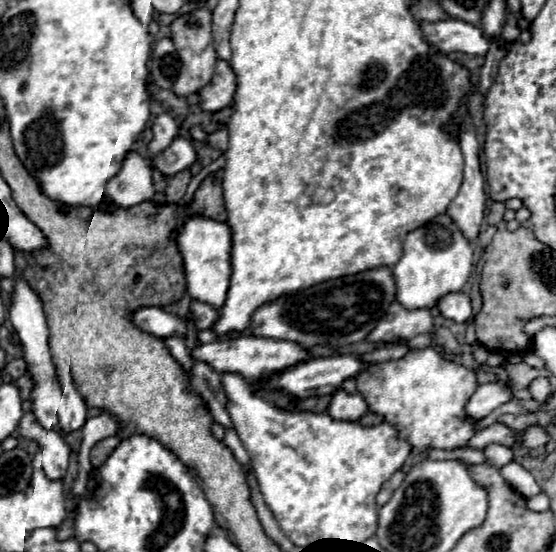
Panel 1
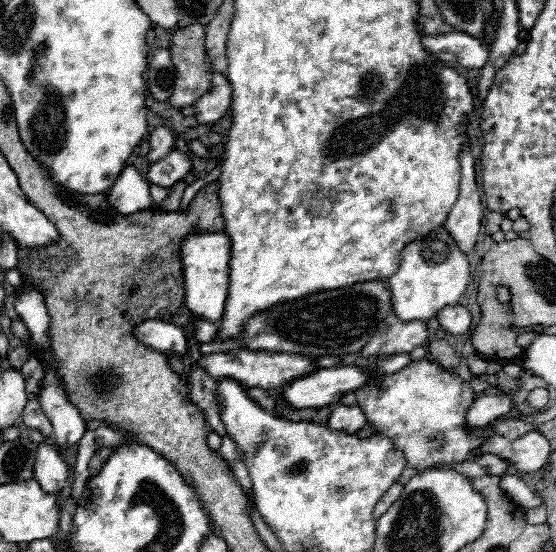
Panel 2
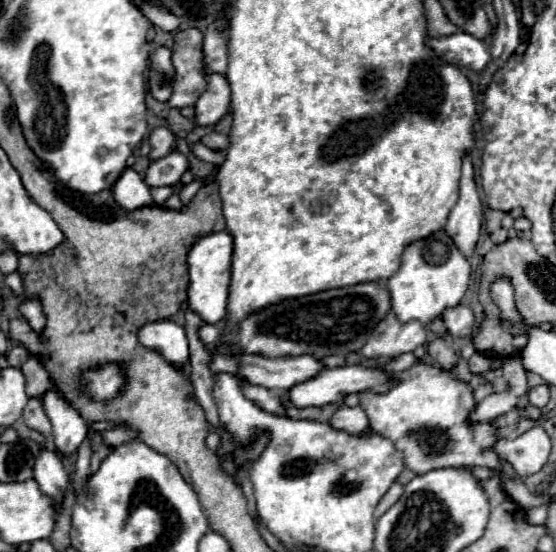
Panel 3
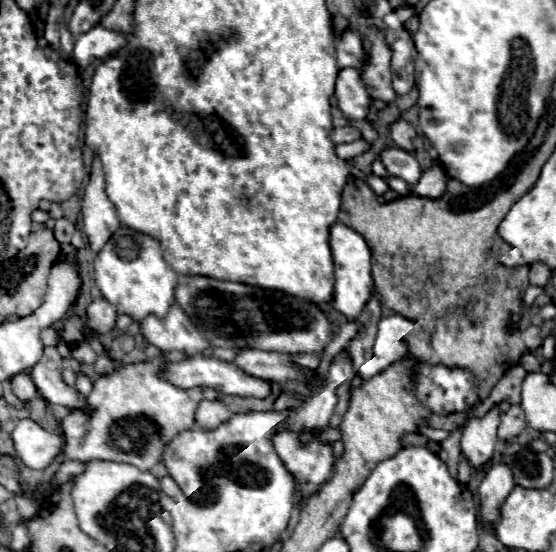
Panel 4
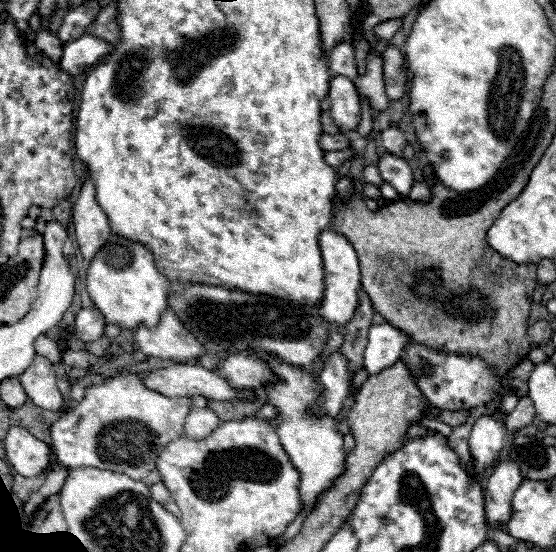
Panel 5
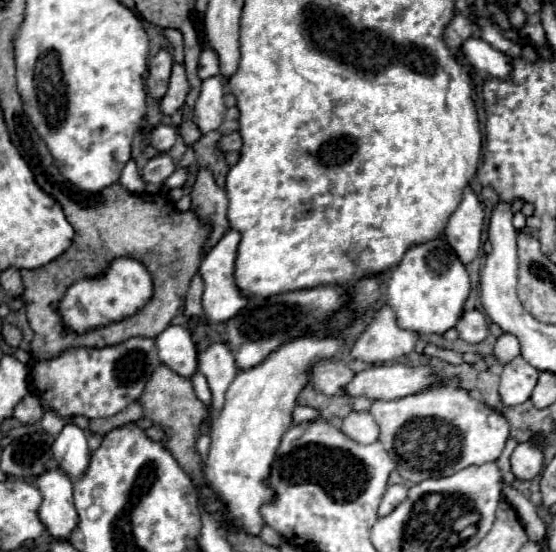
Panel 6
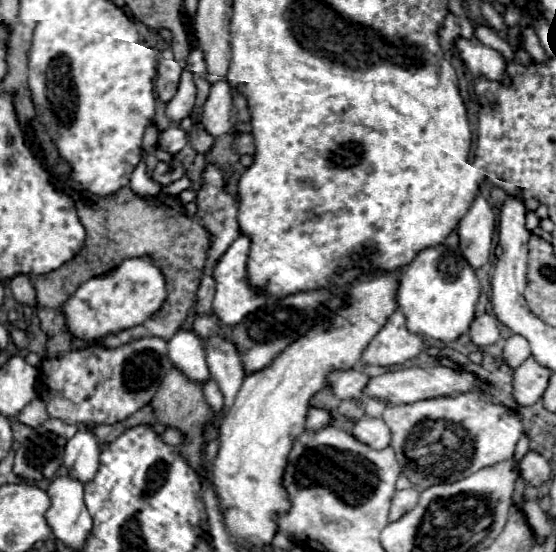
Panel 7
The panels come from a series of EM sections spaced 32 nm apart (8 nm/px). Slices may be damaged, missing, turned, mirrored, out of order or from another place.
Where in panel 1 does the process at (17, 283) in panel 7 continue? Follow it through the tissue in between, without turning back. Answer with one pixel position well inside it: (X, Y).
(3, 254)

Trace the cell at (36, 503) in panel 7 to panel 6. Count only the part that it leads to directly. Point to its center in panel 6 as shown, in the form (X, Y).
(7, 512)

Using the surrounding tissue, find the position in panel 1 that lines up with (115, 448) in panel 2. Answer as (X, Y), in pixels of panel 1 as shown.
(118, 437)

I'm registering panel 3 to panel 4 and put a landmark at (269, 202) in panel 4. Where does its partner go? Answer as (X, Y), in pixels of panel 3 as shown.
(294, 209)

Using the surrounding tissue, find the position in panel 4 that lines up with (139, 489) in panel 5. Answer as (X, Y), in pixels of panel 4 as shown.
(147, 482)

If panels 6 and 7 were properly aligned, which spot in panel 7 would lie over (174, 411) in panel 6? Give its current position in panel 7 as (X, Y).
(184, 414)

